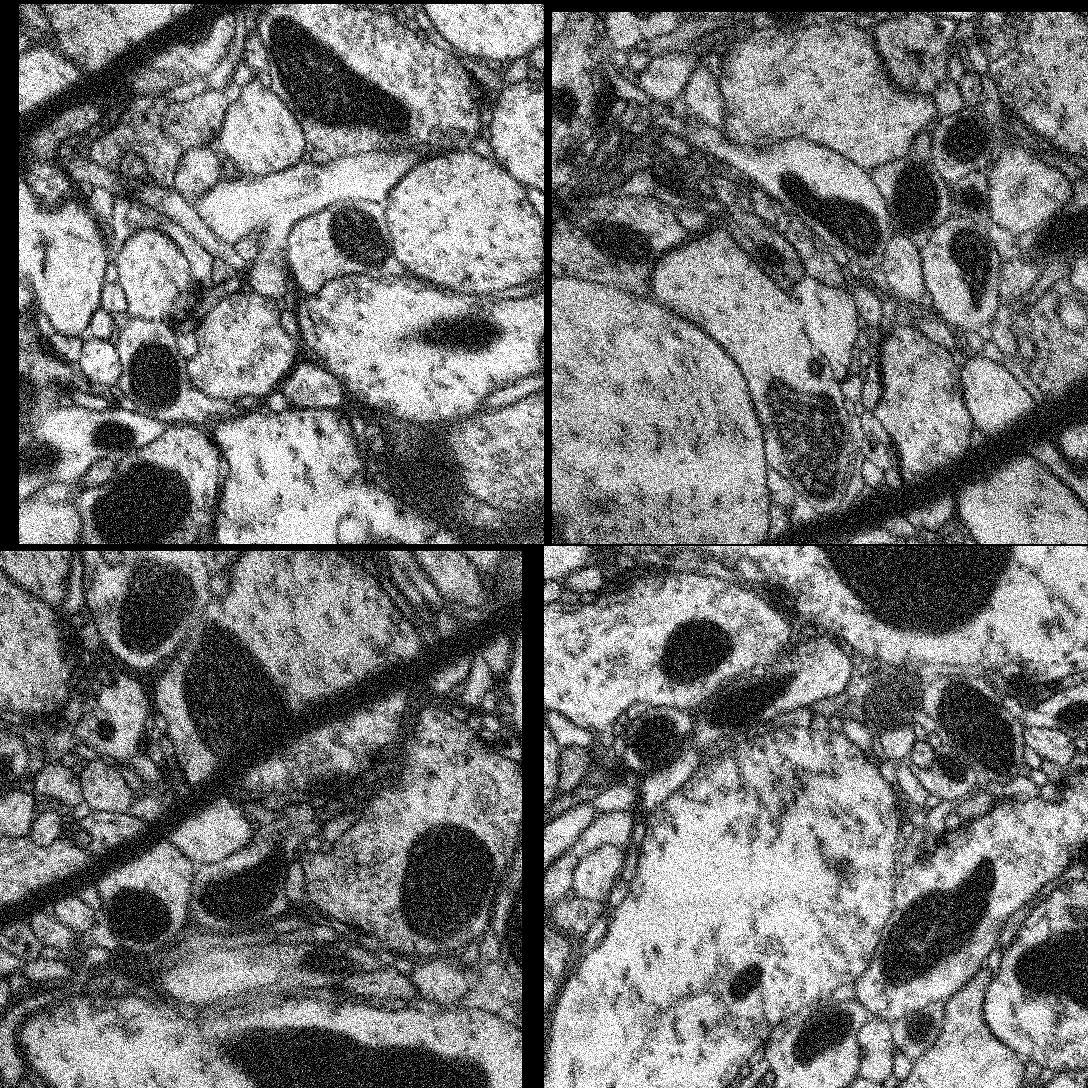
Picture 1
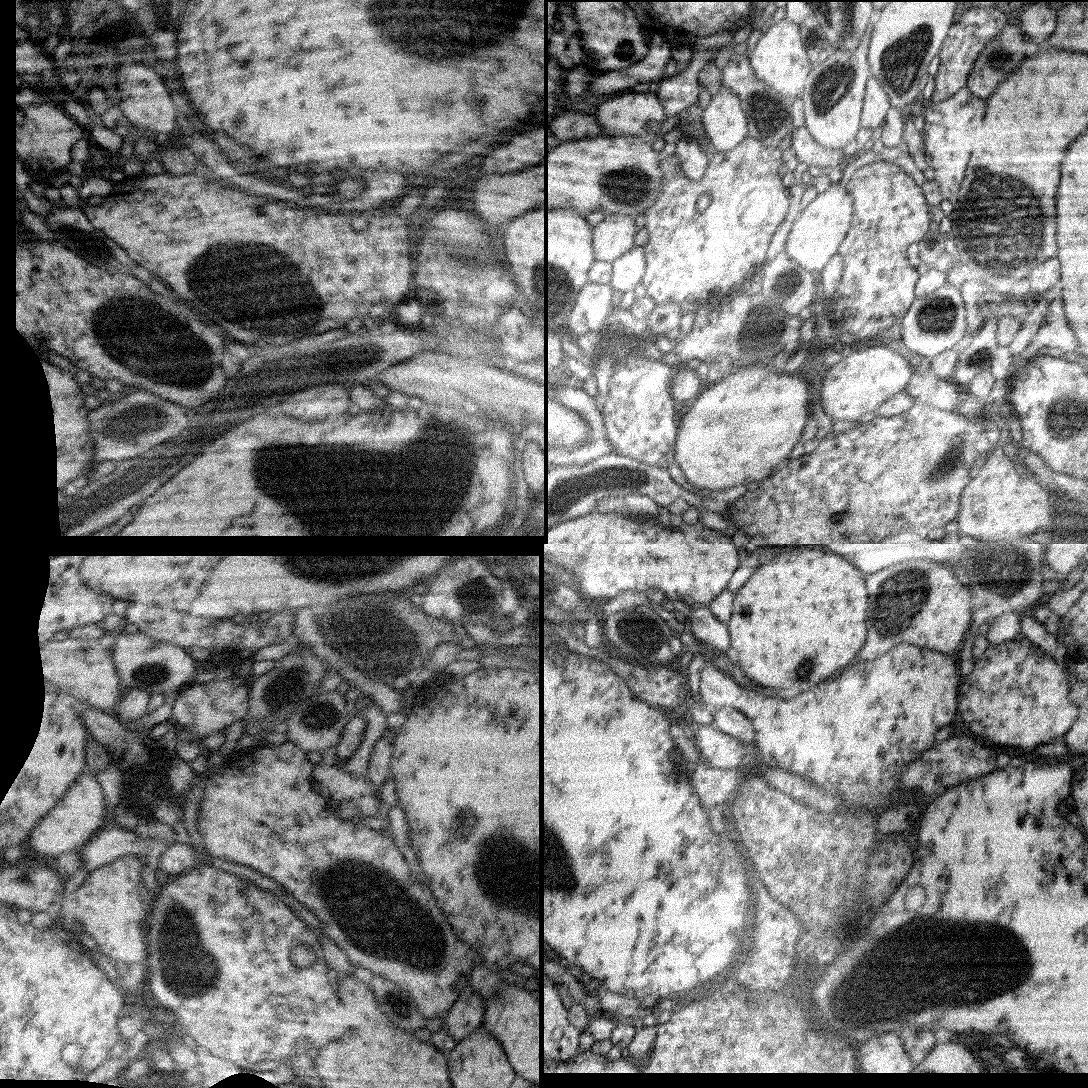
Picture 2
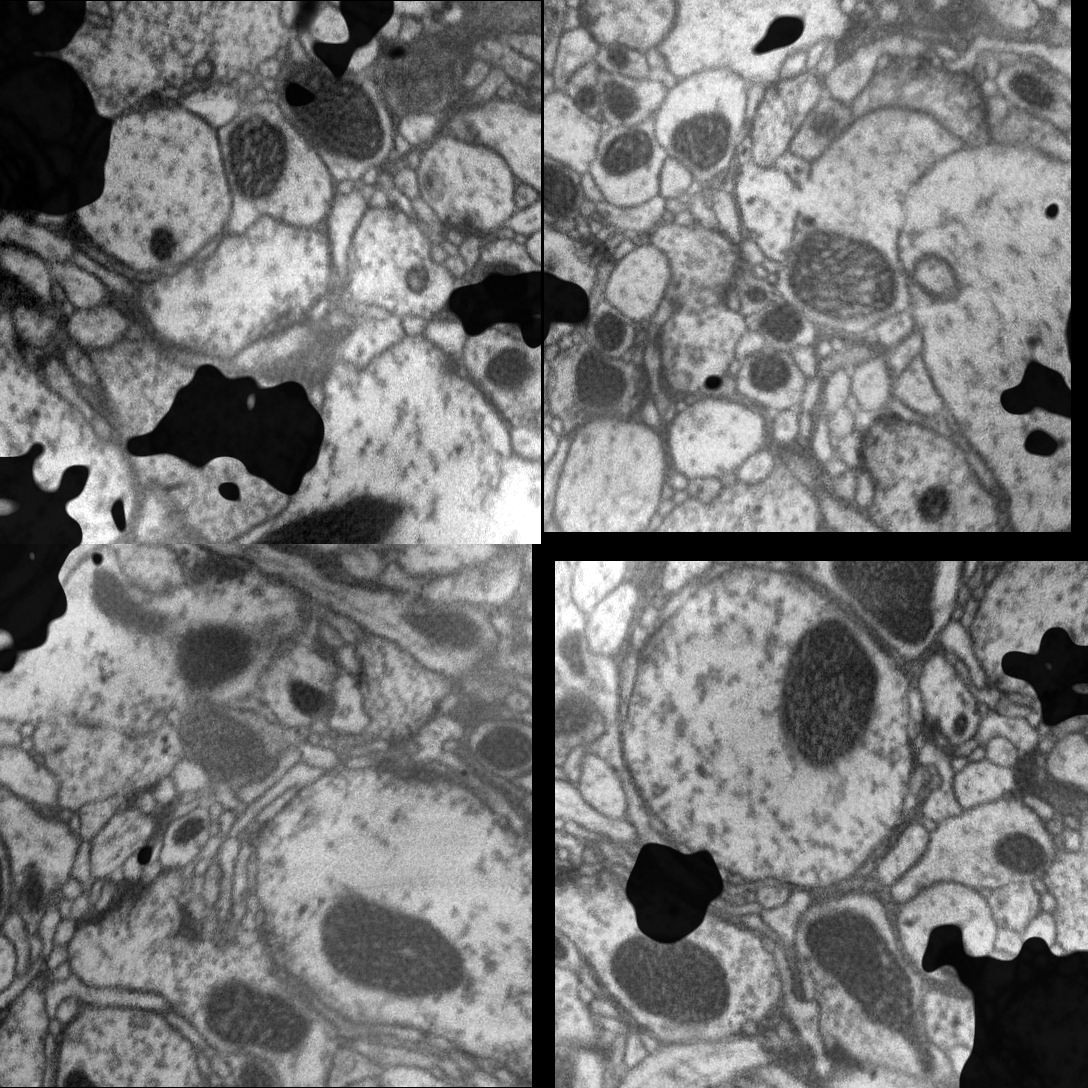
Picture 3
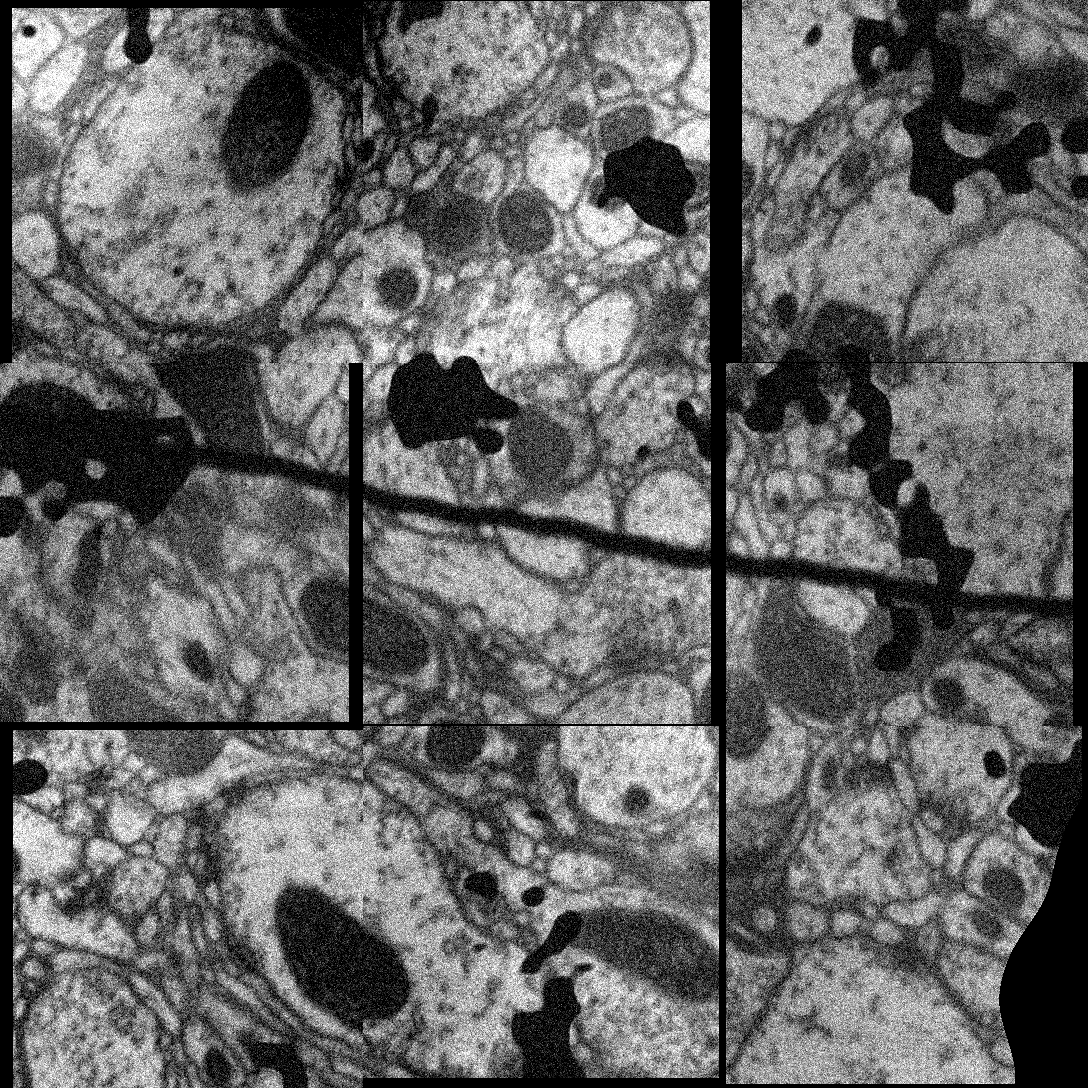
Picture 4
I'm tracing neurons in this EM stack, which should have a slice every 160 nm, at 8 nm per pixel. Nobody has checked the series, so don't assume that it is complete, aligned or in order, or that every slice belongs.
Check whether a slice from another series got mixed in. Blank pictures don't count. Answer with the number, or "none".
none

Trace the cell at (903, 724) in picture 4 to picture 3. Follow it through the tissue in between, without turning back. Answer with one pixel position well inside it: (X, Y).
(419, 128)

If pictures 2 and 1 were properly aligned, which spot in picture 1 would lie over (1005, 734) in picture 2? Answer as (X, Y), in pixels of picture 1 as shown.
(268, 379)

